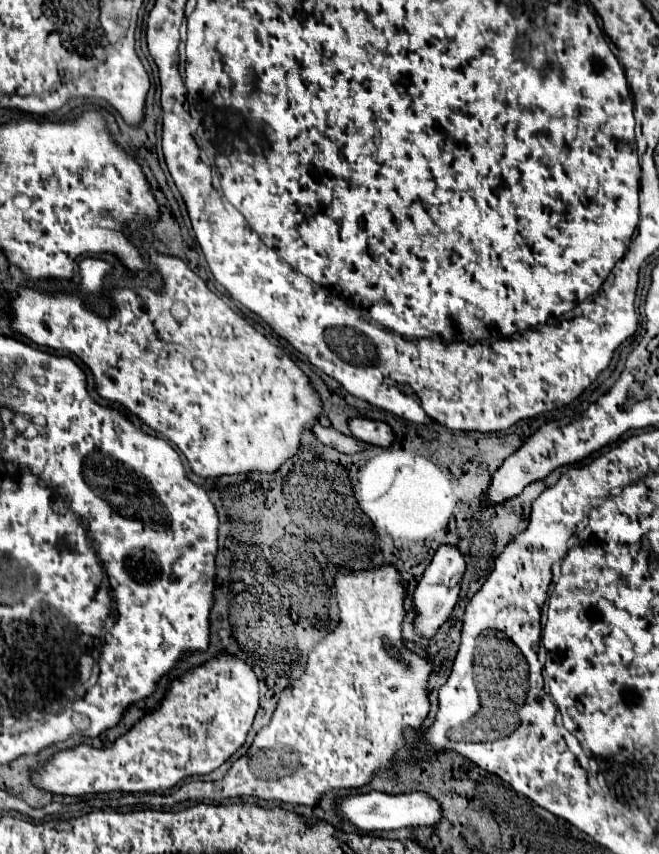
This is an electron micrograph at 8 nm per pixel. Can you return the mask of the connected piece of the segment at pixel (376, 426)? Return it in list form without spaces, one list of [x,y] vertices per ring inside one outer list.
[[[350,419],[350,431],[356,439],[362,439],[368,445],[378,447],[390,447],[396,439],[394,429],[384,421],[372,421],[372,419]]]

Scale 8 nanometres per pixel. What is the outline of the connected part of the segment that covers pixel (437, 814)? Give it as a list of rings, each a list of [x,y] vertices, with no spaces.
[[[370,791],[366,795],[350,795],[338,803],[338,811],[350,819],[362,831],[392,831],[404,827],[434,827],[442,821],[442,805],[438,799],[426,795],[424,791],[412,791],[404,795],[388,795],[380,791]]]

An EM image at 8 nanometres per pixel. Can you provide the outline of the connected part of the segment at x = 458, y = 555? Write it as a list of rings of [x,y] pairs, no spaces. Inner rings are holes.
[[[442,545],[442,549],[438,547],[432,563],[424,571],[424,577],[420,579],[420,583],[414,591],[414,607],[420,613],[416,617],[416,631],[422,637],[432,637],[434,631],[452,613],[452,607],[456,605],[456,599],[458,599],[458,593],[460,593],[460,583],[462,583],[464,571],[466,571],[466,561],[464,561],[462,551],[458,551],[458,547],[454,547],[454,545]]]

